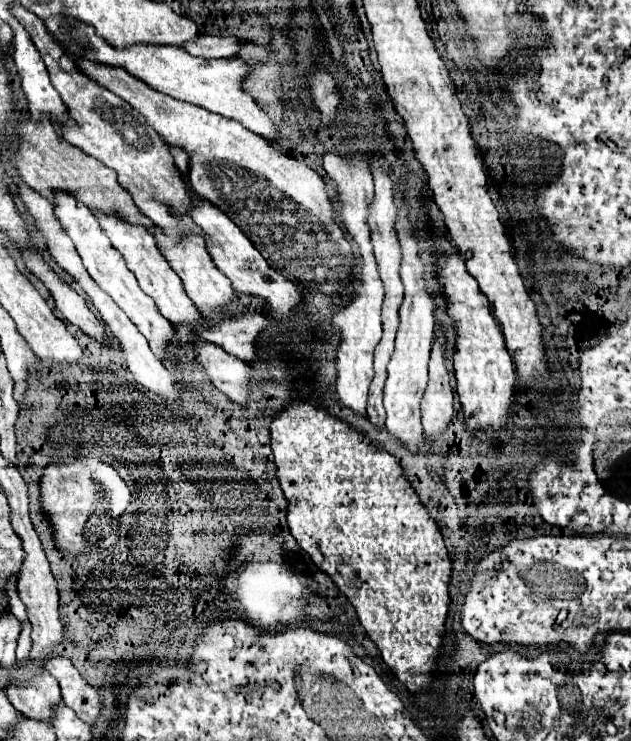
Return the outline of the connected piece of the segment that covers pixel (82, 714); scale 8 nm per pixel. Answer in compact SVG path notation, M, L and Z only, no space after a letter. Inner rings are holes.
M50 657L44 661L44 665L48 673L52 673L52 677L56 677L56 681L60 683L64 705L68 705L82 721L96 725L104 709L98 689L86 683L72 661L66 657Z

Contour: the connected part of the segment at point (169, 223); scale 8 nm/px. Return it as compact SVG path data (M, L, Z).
M18 5L12 7L12 13L30 33L32 43L46 63L52 85L56 87L62 101L68 105L70 115L78 123L78 127L62 127L62 137L70 145L84 149L84 153L114 169L118 175L118 183L132 195L138 209L148 215L164 233L168 233L168 237L172 237L174 241L180 241L180 237L186 235L204 237L204 233L200 233L200 227L192 221L192 217L188 217L188 209L192 209L192 189L186 181L180 181L180 177L176 177L176 165L172 165L172 155L168 153L168 145L160 139L160 135L126 101L84 77L76 69L76 65L62 53L62 49L58 49L58 45L52 41L42 19Z

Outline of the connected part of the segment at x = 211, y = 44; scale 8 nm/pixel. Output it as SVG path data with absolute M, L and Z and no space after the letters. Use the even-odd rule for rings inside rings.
M200 35L196 41L188 41L184 49L192 55L200 55L204 59L220 59L220 57L232 57L240 51L244 45L238 37L212 37L212 35Z

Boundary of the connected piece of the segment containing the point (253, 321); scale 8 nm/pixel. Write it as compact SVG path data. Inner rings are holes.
M246 313L222 319L214 327L196 329L194 333L198 333L202 339L214 345L220 345L224 351L234 353L242 361L252 361L258 357L256 339L270 323L272 323L270 317L264 317L260 313Z

